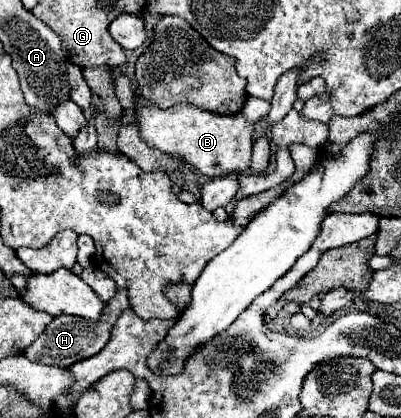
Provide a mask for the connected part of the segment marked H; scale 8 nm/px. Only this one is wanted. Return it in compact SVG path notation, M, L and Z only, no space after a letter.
M118 291L114 295L114 299L104 307L100 319L96 319L96 321L90 321L90 319L84 321L84 317L74 317L74 315L58 315L58 317L54 317L46 325L46 329L42 331L42 335L24 351L24 355L30 361L34 361L34 363L60 365L60 367L68 367L72 363L88 359L88 357L100 353L106 347L106 343L110 341L110 331L112 331L116 319L122 315L124 309L128 309L126 293Z

